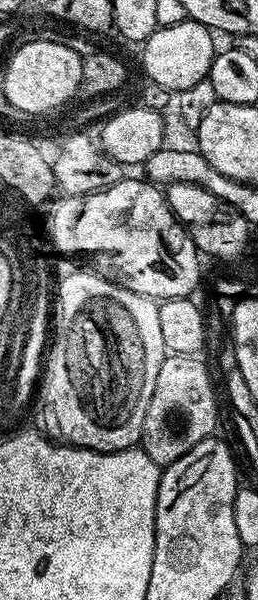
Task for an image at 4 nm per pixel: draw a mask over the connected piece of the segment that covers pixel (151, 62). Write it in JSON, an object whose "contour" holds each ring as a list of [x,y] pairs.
{"contour":[[[187,20],[171,26],[159,26],[158,29],[152,32],[152,36],[148,36],[148,40],[141,43],[140,46],[140,50],[142,50],[142,70],[147,74],[145,77],[149,81],[160,84],[160,88],[168,88],[172,92],[192,88],[194,84],[198,84],[208,78],[210,65],[216,53],[214,38],[215,35],[210,29],[199,22]]]}

